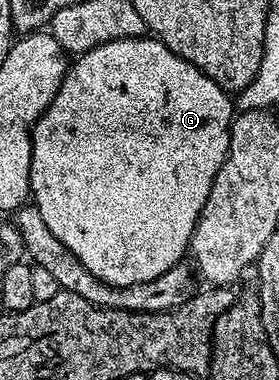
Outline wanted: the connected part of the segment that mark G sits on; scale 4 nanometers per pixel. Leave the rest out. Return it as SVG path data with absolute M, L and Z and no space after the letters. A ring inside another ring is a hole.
M156 37L139 39L116 39L101 43L95 49L83 52L72 60L65 73L65 79L59 85L59 93L51 101L51 105L33 124L33 156L31 157L31 177L29 190L31 199L43 213L43 221L79 261L95 277L116 287L123 285L139 285L147 281L155 281L155 277L167 273L176 263L182 262L189 251L189 242L193 236L195 225L199 221L199 213L203 213L203 205L207 205L207 193L211 193L211 185L215 185L215 177L229 156L229 130L235 118L230 92L224 91L211 77L207 77L193 63L179 57L167 45L163 45Z

